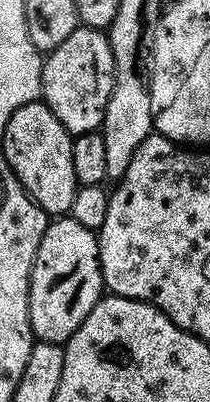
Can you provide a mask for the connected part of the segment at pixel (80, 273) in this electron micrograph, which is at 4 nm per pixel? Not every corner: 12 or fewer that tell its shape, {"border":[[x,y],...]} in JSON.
{"border":[[47,222],[30,274],[35,340],[65,345],[103,294],[97,234]]}

